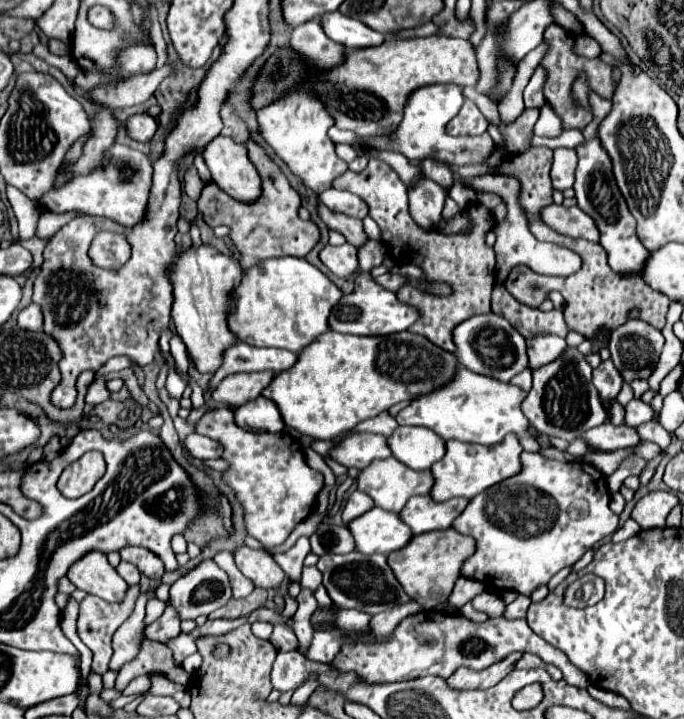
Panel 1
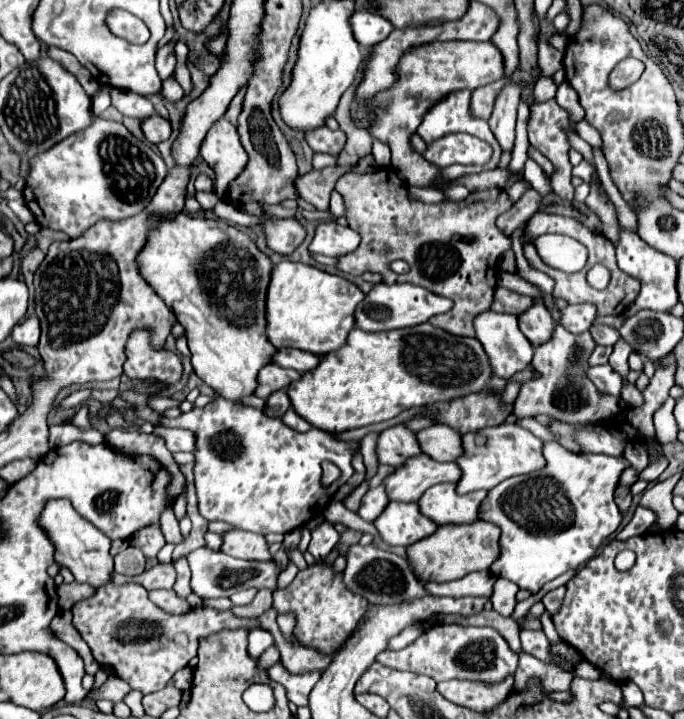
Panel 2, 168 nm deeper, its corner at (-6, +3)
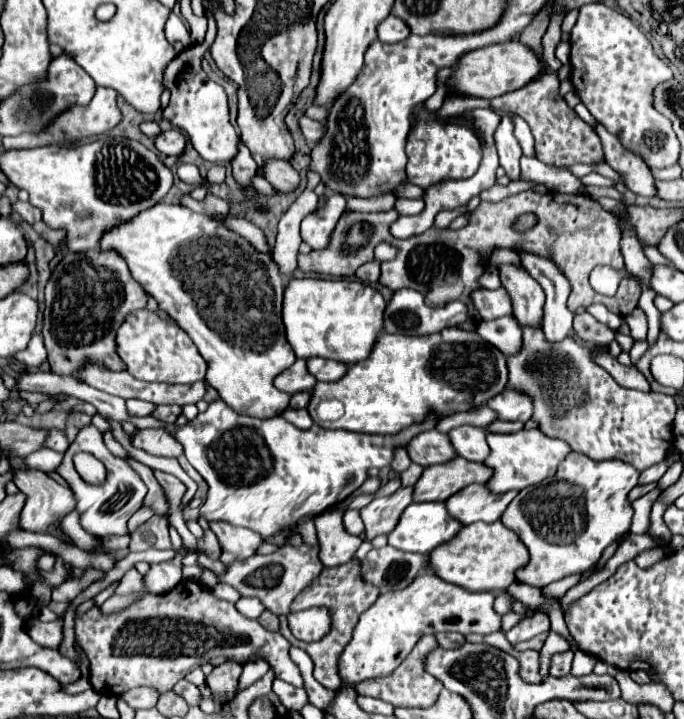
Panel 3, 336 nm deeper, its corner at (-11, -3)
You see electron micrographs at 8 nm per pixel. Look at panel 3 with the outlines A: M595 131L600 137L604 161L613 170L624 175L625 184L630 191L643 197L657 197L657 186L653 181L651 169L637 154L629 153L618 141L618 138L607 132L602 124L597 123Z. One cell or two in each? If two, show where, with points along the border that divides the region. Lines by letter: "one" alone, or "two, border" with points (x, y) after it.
A: one

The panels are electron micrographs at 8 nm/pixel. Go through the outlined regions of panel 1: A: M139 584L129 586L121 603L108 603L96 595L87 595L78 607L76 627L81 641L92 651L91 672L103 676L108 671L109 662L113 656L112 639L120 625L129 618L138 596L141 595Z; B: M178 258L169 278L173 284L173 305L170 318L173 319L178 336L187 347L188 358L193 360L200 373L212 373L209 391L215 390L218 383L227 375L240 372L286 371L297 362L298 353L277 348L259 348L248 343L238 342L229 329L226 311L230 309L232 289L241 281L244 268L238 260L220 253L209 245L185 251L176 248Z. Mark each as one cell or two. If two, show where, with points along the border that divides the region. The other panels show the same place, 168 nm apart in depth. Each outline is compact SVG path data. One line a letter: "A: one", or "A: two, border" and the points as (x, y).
A: one
B: two, border (238, 342), (235, 342), (223, 352), (220, 364), (214, 373)

